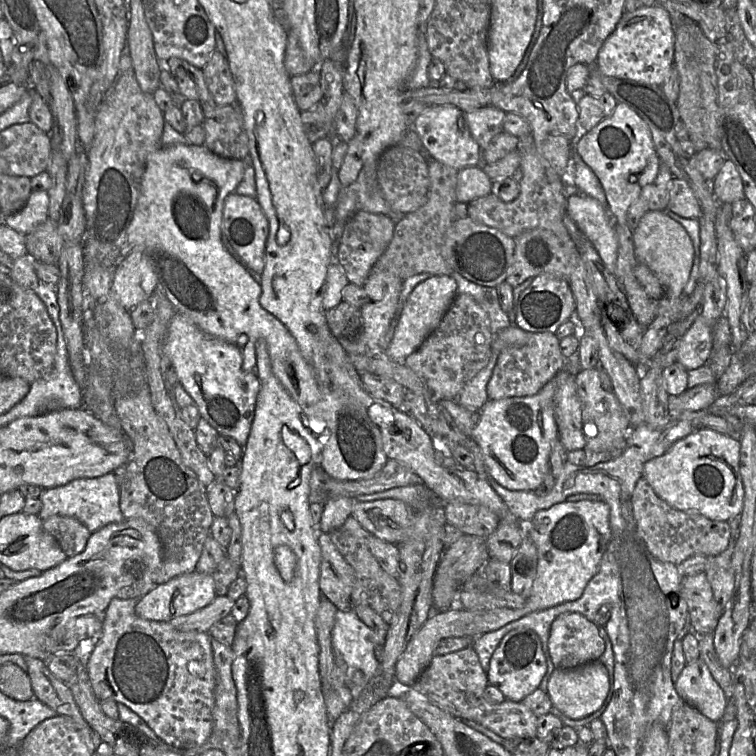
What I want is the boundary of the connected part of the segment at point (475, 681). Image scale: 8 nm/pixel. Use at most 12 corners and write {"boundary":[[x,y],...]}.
{"boundary":[[470,646],[433,656],[410,689],[502,738],[535,738],[521,702],[490,702]]}

